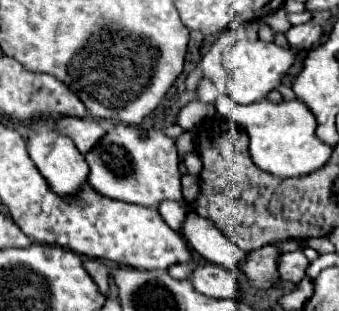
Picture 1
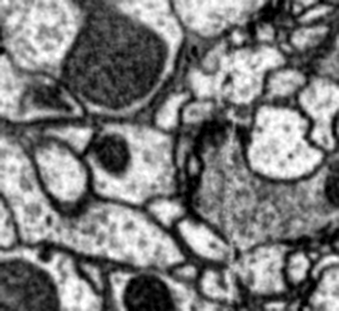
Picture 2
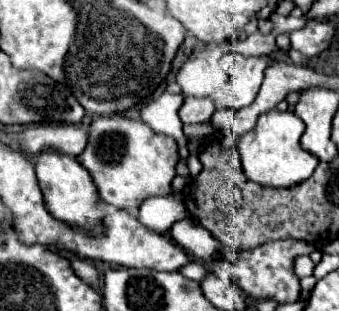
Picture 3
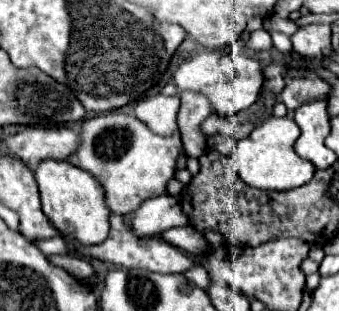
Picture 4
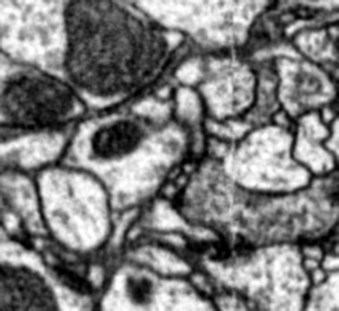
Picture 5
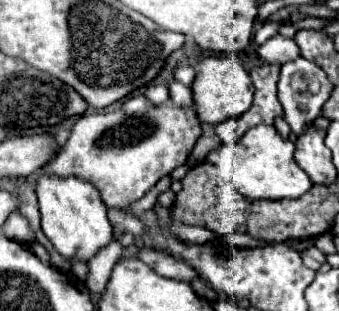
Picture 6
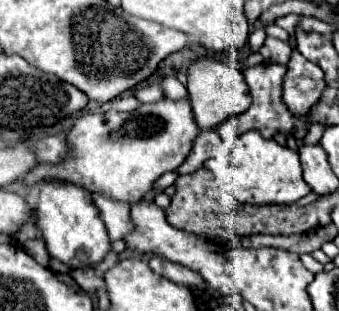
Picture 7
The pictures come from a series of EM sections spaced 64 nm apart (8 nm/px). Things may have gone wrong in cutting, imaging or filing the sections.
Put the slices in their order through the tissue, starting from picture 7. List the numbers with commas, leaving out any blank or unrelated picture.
7, 6, 5, 4, 3, 2, 1

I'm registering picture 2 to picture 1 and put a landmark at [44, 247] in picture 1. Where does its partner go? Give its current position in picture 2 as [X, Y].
[44, 247]

